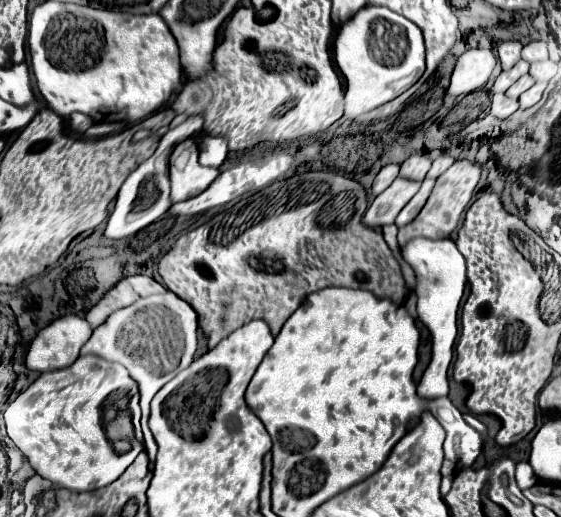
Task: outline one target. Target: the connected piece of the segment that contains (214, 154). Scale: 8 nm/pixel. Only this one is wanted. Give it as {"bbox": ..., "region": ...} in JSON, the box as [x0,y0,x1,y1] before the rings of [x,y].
{"bbox":[197,134,227,168],"region":[[[201,134],[197,138],[199,144],[199,164],[201,166],[213,166],[219,168],[223,164],[223,160],[227,158],[227,140],[221,136],[207,136]]]}

